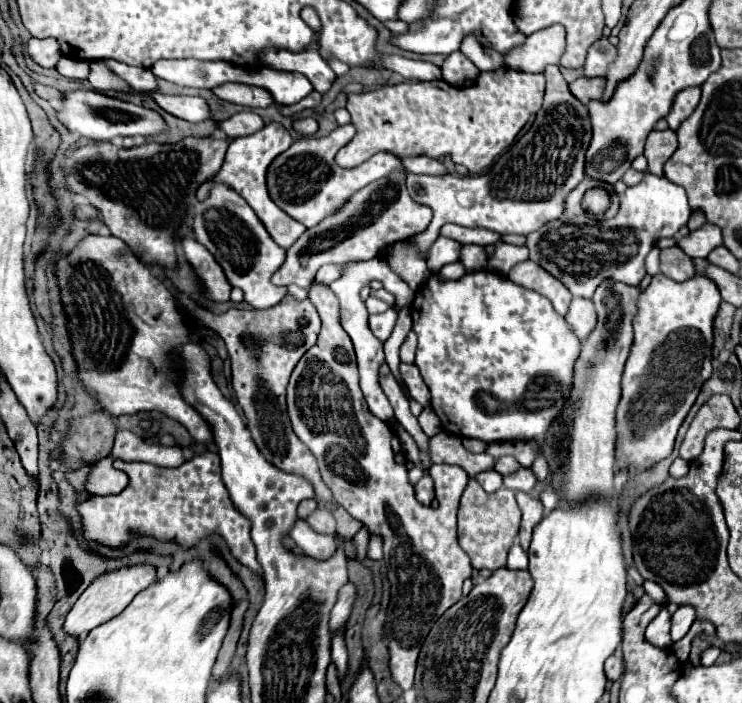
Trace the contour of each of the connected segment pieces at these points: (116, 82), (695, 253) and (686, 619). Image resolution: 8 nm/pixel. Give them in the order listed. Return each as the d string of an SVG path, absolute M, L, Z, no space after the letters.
M103 60L101 62L91 62L89 82L97 92L115 90L115 92L125 92L125 94L137 94L137 90L133 90L125 80L121 80Z
M703 224L701 228L691 230L687 236L677 236L675 242L689 258L707 258L713 248L723 244L719 226L715 224Z
M691 604L679 606L677 612L673 614L673 626L671 626L671 638L673 638L673 642L681 640L689 632L689 628L691 628L693 622L695 622L695 608Z

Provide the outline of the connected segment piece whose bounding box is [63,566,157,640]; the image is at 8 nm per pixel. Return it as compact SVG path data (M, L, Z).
M151 566L121 568L121 570L107 572L107 574L99 576L99 578L81 594L81 598L75 602L75 606L73 606L71 612L67 614L67 620L65 620L65 624L63 624L65 634L69 634L69 636L73 636L73 638L77 638L77 640L85 640L85 636L87 636L93 628L101 626L101 624L109 622L111 618L115 618L117 614L121 614L121 612L131 604L131 600L133 600L139 592L143 592L145 588L149 588L149 586L155 582L155 578L157 578L157 576L155 576L155 568L151 568Z

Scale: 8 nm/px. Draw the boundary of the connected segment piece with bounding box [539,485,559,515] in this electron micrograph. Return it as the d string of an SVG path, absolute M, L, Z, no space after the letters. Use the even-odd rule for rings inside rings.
M548 485L541 493L539 498L544 506L544 515L548 515L556 506L559 501L555 490Z

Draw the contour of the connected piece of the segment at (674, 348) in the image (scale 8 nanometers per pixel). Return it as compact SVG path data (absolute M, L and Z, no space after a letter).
M693 260L695 276L685 282L673 282L671 278L657 274L651 284L641 292L637 300L637 314L633 318L635 340L631 346L631 354L625 364L623 380L621 380L621 402L617 406L615 416L615 468L617 472L627 472L631 468L649 468L655 462L665 460L673 452L673 442L679 426L683 424L687 412L691 410L703 382L711 376L711 344L713 344L713 318L715 310L721 302L717 286L703 278L701 270L709 266L707 260Z

